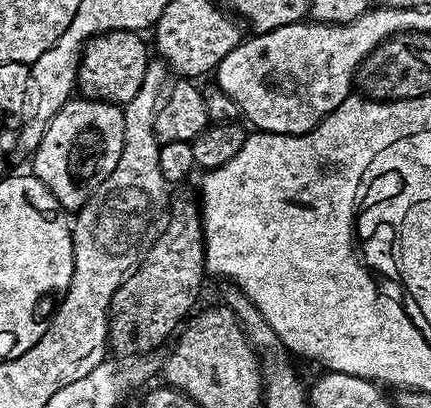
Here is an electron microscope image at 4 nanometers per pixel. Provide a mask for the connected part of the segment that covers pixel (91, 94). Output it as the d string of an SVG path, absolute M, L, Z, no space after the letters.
M116 30L96 35L84 46L81 55L77 88L85 98L100 98L117 105L129 103L142 87L150 54L142 41L143 36L133 31Z

